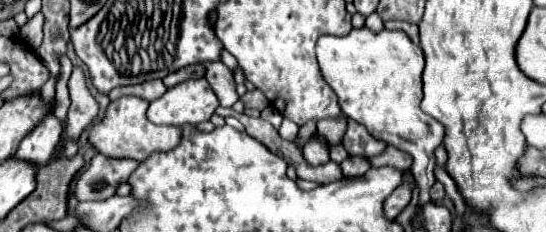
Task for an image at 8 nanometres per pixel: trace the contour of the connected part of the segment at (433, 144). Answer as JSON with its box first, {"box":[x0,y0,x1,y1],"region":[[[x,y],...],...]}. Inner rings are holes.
{"box":[317,28,443,208],"region":[[[359,28],[359,30],[351,30],[347,36],[331,36],[325,34],[319,38],[317,42],[317,60],[319,60],[319,70],[323,80],[333,88],[333,92],[339,98],[339,106],[343,110],[345,116],[349,116],[351,120],[363,124],[369,134],[385,144],[397,146],[399,150],[407,152],[413,156],[413,176],[419,188],[419,208],[425,206],[431,198],[429,198],[429,190],[435,182],[435,148],[443,142],[443,126],[435,120],[429,118],[429,114],[419,110],[421,104],[421,70],[425,68],[425,58],[421,54],[421,48],[415,46],[405,32],[389,32],[389,30],[381,30],[381,32],[371,32],[369,28]]]}

